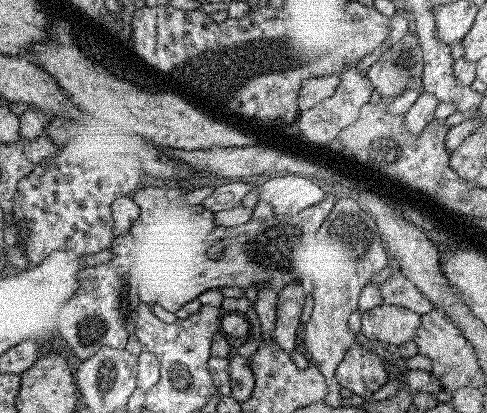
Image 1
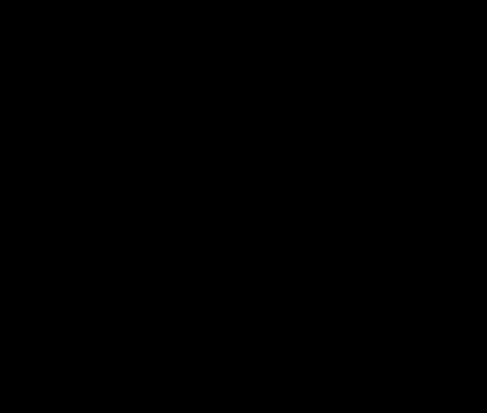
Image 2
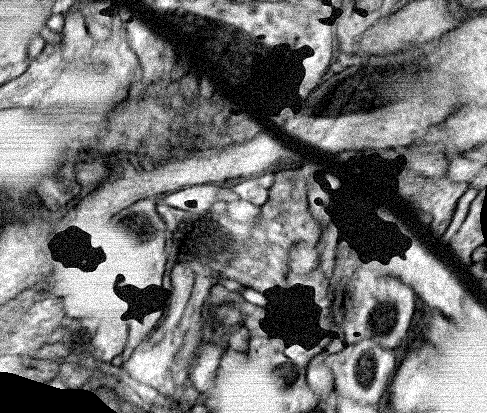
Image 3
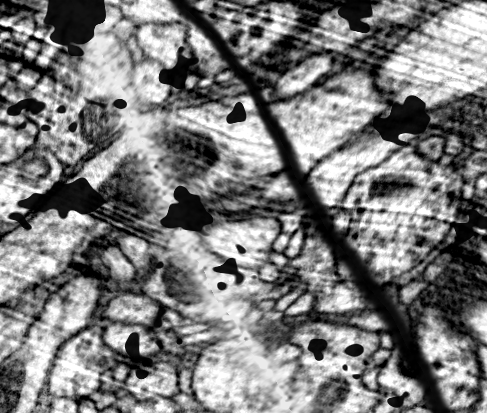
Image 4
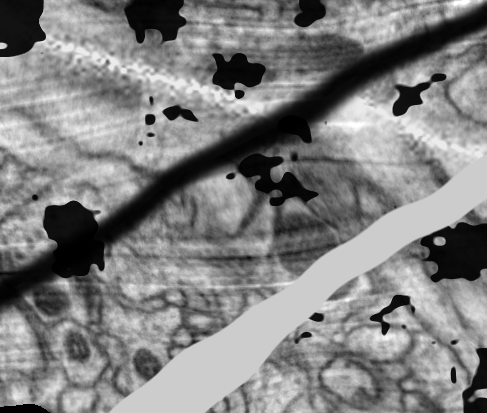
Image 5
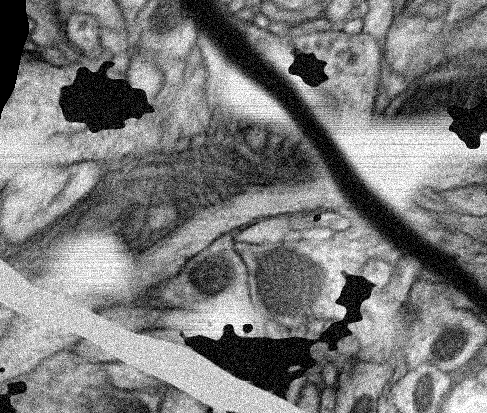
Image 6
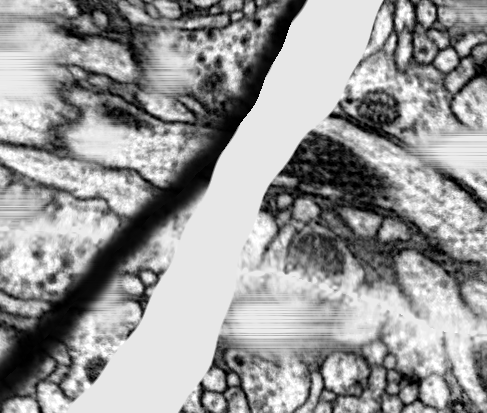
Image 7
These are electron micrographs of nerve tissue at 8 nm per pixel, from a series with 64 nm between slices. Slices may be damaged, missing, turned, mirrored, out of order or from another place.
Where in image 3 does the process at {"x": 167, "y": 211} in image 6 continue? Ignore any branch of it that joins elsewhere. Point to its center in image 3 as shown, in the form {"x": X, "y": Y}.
{"x": 94, "y": 172}

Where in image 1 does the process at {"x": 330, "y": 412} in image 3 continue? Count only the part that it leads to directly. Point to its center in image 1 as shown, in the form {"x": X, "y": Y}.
{"x": 135, "y": 403}

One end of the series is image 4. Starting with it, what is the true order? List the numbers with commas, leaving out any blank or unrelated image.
4, 7, 5, 1, 3, 6

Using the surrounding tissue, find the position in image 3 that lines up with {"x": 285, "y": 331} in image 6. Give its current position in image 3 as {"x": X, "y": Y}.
{"x": 190, "y": 277}

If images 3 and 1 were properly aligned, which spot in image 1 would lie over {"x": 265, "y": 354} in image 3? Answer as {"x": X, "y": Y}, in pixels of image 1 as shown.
{"x": 197, "y": 354}

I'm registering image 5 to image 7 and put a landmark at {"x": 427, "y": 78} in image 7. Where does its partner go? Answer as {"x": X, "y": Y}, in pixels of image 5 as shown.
{"x": 433, "y": 60}

